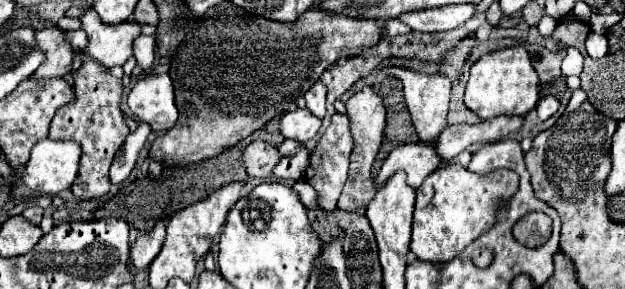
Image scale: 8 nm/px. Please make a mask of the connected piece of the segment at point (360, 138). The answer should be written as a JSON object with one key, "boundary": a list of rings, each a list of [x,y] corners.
{"boundary":[[[364,86],[360,92],[356,92],[346,102],[346,114],[350,118],[354,150],[350,154],[350,172],[348,172],[348,180],[344,184],[342,196],[338,200],[338,208],[348,210],[348,212],[364,214],[368,202],[376,194],[376,184],[370,178],[370,168],[372,168],[372,162],[374,162],[374,158],[378,154],[378,148],[382,144],[382,134],[384,134],[384,126],[386,126],[386,110],[384,110],[384,102],[382,102],[380,94],[372,86]]]}

